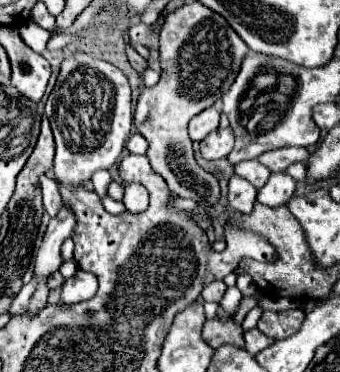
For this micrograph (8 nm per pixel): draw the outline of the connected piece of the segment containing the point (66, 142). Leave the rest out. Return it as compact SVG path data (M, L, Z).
M69 56L45 102L55 136L55 176L63 186L85 186L95 170L109 170L121 156L133 128L131 88L125 74L109 62Z

